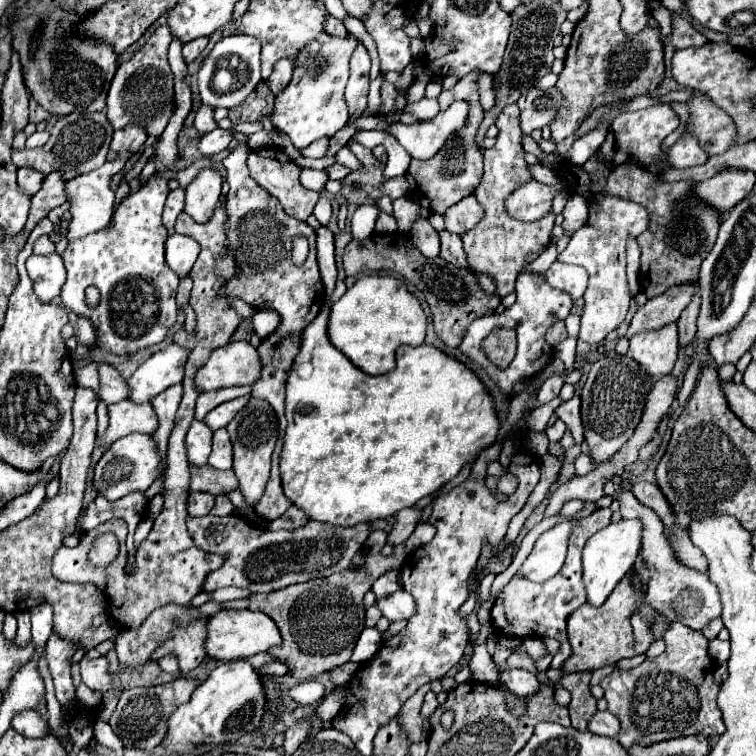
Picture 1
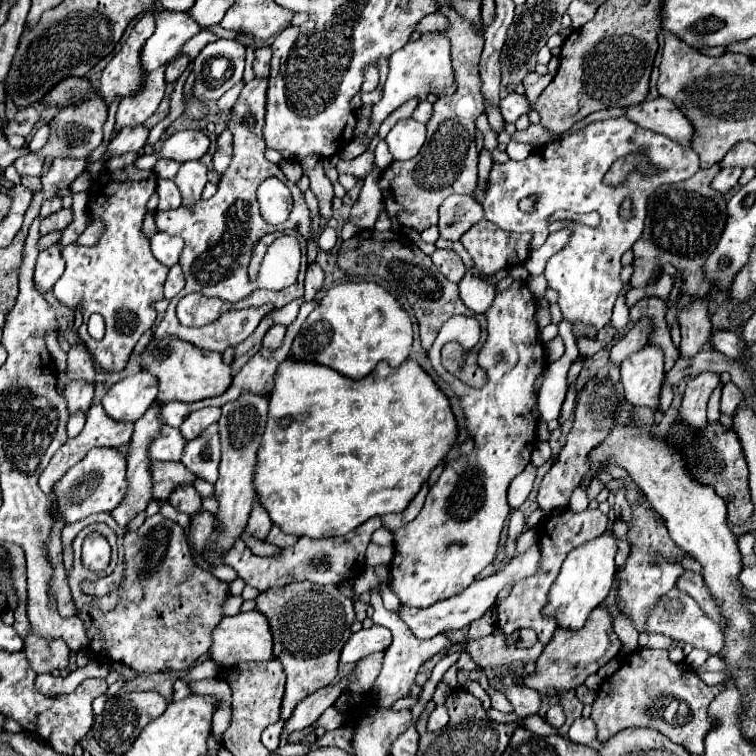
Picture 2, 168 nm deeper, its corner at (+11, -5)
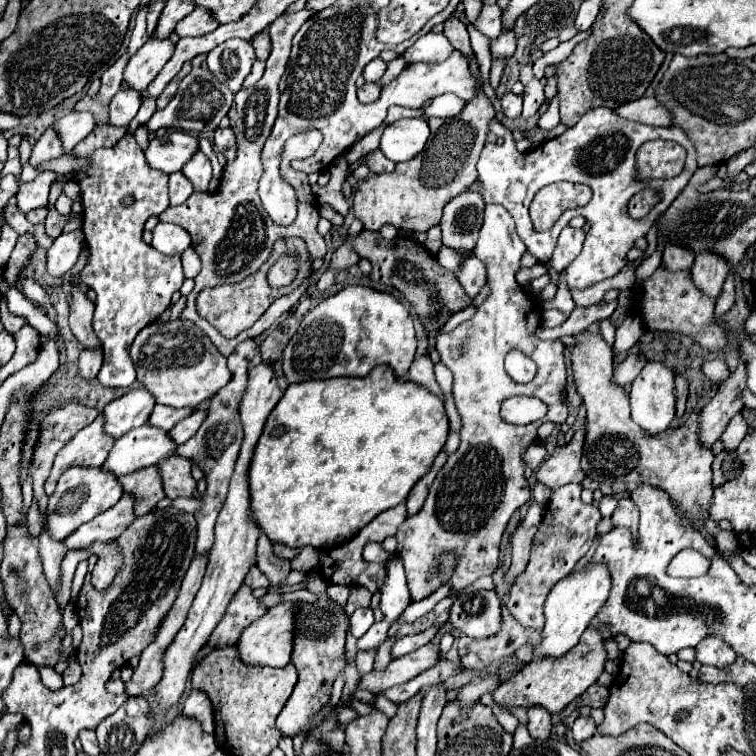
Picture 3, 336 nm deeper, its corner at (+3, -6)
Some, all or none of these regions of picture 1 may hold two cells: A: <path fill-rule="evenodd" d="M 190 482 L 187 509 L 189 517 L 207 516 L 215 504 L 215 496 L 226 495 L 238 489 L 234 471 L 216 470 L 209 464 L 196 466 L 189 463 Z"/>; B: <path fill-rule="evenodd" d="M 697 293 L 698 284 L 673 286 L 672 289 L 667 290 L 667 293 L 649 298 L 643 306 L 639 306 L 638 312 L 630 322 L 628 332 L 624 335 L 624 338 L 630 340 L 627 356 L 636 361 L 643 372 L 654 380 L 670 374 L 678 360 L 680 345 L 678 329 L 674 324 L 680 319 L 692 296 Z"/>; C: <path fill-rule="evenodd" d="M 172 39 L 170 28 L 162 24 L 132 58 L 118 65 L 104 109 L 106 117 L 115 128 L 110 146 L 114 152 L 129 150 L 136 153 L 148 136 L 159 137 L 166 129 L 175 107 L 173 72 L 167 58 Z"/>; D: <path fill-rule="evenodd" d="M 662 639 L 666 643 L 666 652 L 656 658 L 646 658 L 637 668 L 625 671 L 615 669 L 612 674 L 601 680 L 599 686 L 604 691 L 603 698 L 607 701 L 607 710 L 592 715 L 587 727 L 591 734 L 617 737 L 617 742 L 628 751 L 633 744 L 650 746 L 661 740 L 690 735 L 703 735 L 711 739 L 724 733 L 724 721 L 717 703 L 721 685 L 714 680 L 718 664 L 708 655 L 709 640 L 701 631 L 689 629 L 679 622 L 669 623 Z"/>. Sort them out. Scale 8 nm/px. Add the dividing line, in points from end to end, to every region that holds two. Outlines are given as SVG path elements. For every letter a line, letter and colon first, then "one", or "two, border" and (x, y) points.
A: two, border (189, 492), (207, 491), (214, 497)
B: two, border (673, 324), (637, 333), (630, 340)
C: two, border (115, 129), (129, 122), (134, 122), (141, 125), (148, 135)
D: two, border (607, 708), (619, 721), (617, 736)

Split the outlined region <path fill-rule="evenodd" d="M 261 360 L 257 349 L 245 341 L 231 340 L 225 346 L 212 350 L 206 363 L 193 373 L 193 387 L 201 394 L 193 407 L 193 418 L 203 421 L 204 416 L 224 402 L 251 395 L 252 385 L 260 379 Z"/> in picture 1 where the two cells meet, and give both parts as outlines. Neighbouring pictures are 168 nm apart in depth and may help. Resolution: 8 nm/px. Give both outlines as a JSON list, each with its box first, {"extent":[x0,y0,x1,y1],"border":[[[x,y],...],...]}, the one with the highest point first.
[{"extent":[193,340,260,393],"border":[[[231,340],[212,350],[206,363],[193,373],[193,387],[202,393],[254,385],[260,379],[260,372],[257,349],[250,342]]]},{"extent":[193,385,252,421],"border":[[[252,385],[236,386],[220,388],[220,390],[202,392],[196,399],[195,407],[193,407],[193,418],[199,421],[203,421],[204,416],[220,406],[224,402],[235,400],[246,395],[251,395]]]}]

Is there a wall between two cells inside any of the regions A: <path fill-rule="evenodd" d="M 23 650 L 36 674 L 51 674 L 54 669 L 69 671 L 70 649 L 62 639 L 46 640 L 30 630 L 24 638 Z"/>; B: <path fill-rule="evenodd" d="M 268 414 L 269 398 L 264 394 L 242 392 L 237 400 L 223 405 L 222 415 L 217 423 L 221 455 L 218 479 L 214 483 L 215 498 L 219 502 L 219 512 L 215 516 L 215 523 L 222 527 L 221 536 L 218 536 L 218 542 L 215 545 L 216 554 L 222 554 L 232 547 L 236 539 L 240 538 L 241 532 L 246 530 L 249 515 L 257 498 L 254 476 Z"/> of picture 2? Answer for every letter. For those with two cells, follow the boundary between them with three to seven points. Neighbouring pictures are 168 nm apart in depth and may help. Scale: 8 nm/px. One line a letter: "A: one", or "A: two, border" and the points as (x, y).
A: one
B: one

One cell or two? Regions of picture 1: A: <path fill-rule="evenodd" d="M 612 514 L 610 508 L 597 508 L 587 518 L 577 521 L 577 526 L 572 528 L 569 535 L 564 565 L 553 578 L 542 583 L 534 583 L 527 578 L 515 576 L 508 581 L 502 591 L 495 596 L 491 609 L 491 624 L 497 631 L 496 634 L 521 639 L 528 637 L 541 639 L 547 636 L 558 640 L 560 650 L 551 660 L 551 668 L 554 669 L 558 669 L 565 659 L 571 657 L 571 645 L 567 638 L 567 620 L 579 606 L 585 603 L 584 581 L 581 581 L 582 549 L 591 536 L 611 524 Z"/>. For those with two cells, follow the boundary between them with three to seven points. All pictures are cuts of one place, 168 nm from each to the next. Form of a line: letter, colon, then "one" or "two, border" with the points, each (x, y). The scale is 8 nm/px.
A: one

